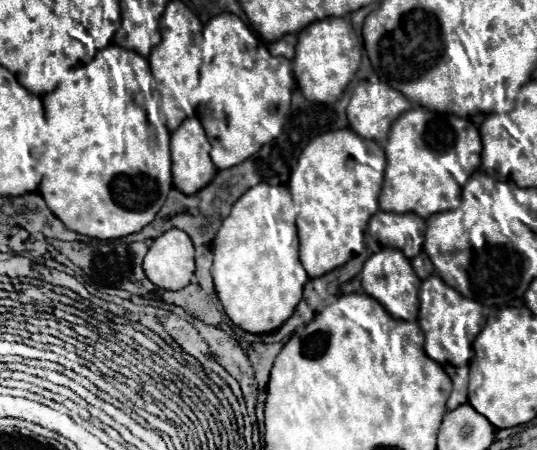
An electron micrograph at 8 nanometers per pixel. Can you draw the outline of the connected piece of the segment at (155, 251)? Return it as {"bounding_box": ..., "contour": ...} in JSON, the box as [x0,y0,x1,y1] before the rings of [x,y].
{"bounding_box":[144,229,194,291],"contour":[[[168,229],[144,257],[144,271],[148,279],[168,291],[184,289],[194,275],[194,245],[192,239],[180,229]]]}

